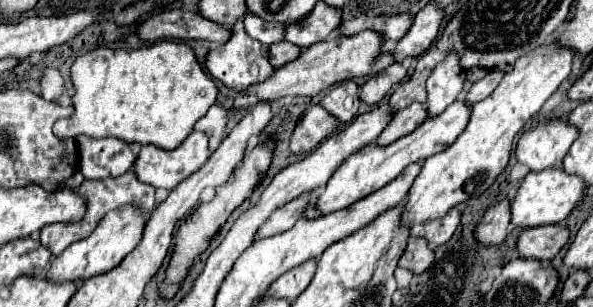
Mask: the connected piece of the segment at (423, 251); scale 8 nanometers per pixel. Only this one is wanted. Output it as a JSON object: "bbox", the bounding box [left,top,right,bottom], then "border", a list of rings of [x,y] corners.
{"bbox":[398,236,434,274],"border":[[[410,236],[408,246],[398,262],[398,266],[408,268],[414,274],[422,274],[434,260],[434,250],[428,244],[428,240],[420,238],[420,236]]]}

